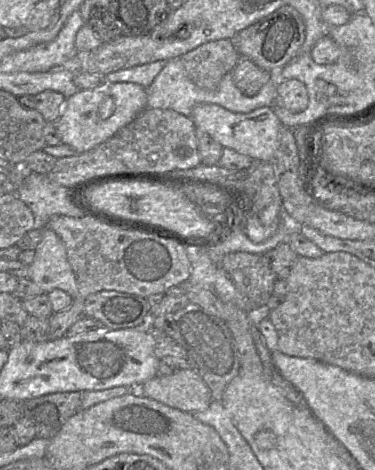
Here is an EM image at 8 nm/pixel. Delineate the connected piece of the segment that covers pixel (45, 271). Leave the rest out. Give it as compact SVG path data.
M44 227L42 240L34 251L35 257L28 266L27 278L36 283L44 293L60 289L73 298L78 297L76 277L60 237Z

